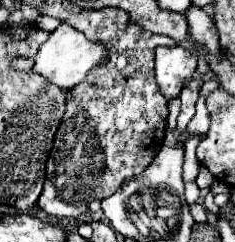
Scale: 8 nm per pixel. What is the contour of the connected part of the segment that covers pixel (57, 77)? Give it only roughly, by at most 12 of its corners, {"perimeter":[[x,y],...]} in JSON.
{"perimeter":[[61,23],[35,71],[73,89],[107,59],[103,43]]}

